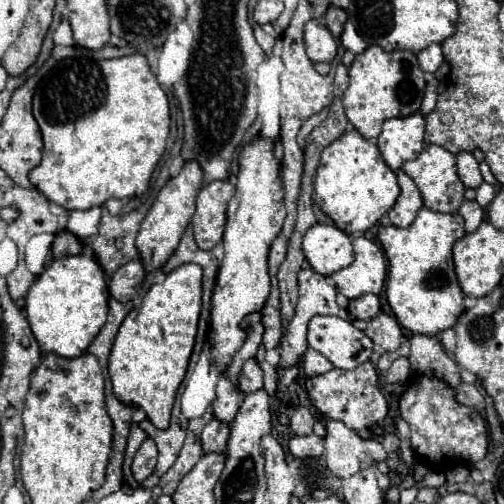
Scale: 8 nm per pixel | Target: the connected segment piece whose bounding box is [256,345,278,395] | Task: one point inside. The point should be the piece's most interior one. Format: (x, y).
(270, 374)

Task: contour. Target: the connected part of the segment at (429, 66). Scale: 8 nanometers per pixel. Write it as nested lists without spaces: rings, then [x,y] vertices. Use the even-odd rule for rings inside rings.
[[[436,43],[418,53],[418,63],[420,63],[422,71],[434,73],[442,65],[442,61],[444,61],[444,53],[442,53],[442,47]]]

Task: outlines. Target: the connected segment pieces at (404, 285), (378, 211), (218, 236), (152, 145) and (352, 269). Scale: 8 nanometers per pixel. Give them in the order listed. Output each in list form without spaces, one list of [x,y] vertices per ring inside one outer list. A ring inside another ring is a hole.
[[[422,207],[414,223],[406,229],[386,225],[380,229],[380,243],[386,251],[390,269],[386,297],[400,321],[412,333],[436,335],[450,327],[464,309],[464,295],[452,267],[452,245],[466,235],[464,219],[456,213],[438,213]]]
[[[358,131],[342,135],[322,151],[314,179],[314,201],[344,233],[366,233],[392,209],[398,195],[396,173],[382,161],[378,145],[364,139]]]
[[[214,181],[198,191],[192,233],[200,249],[212,251],[222,241],[226,223],[226,203],[234,197],[234,185]]]
[[[132,53],[126,57],[116,57],[116,59],[88,59],[88,57],[76,57],[76,59],[62,59],[58,61],[38,83],[36,93],[32,97],[32,115],[40,127],[42,133],[42,141],[44,141],[44,151],[42,151],[42,161],[30,169],[28,179],[30,183],[42,191],[50,201],[62,205],[64,209],[88,209],[94,205],[102,205],[104,201],[110,198],[133,198],[139,197],[142,193],[147,192],[150,185],[150,179],[154,169],[156,168],[159,160],[161,159],[164,149],[166,149],[166,139],[170,132],[170,109],[169,102],[166,99],[164,89],[160,87],[158,79],[154,77],[154,73],[150,71],[148,59],[144,53]]]
[[[366,237],[354,239],[356,259],[352,265],[332,273],[336,287],[348,299],[373,293],[379,295],[385,285],[387,262],[384,251]]]

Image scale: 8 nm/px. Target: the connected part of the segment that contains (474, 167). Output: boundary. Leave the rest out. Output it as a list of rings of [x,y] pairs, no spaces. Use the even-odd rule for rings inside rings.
[[[460,153],[456,157],[456,171],[458,171],[460,181],[470,189],[478,189],[484,183],[482,173],[478,169],[478,163],[470,153]]]

